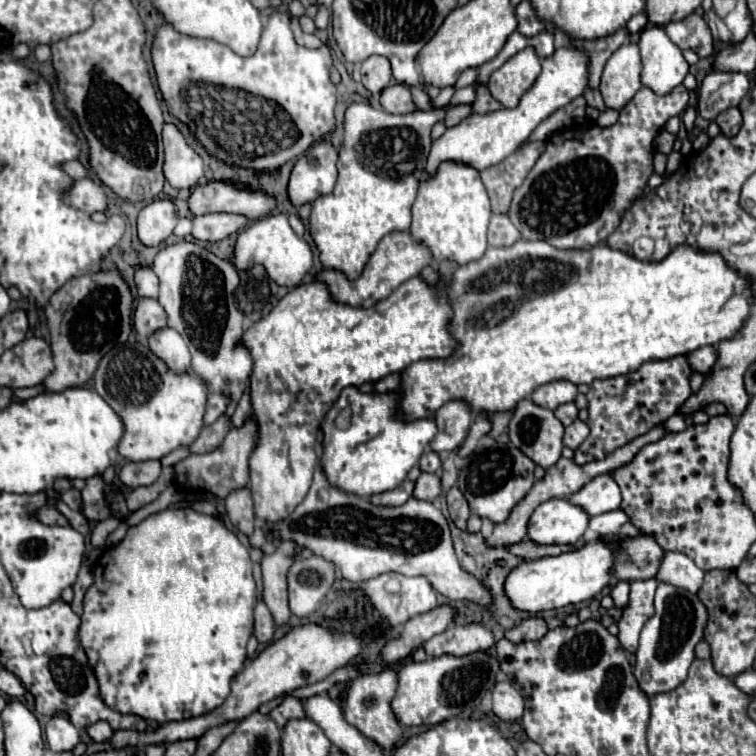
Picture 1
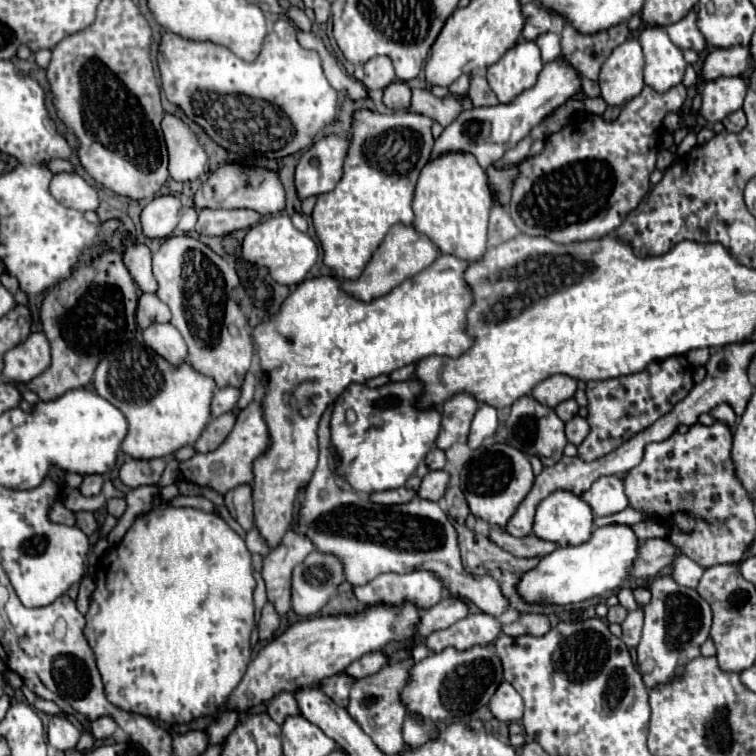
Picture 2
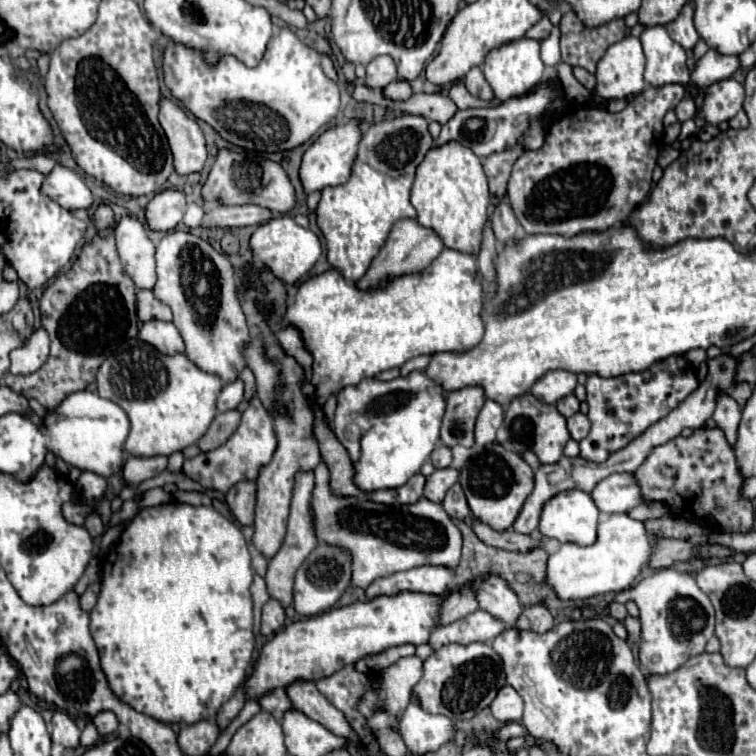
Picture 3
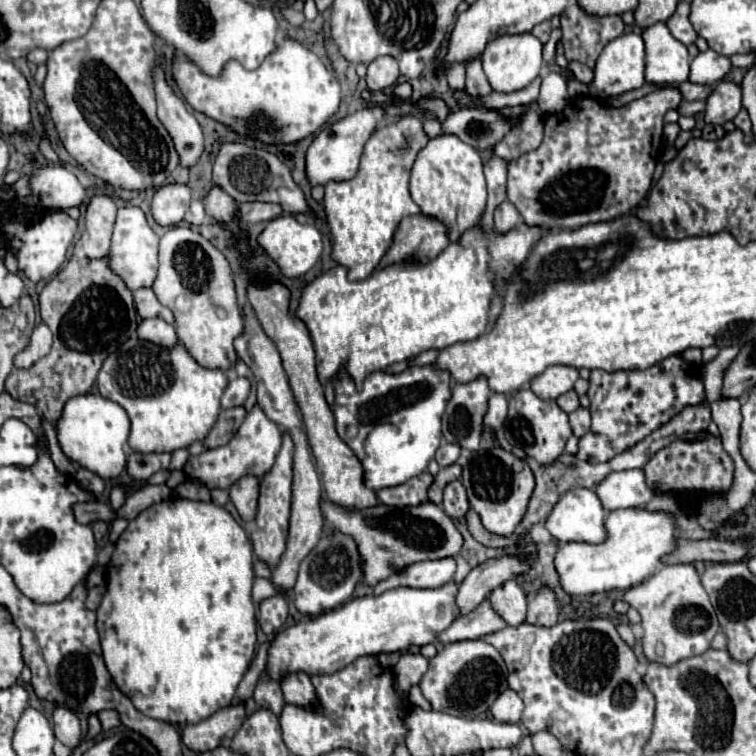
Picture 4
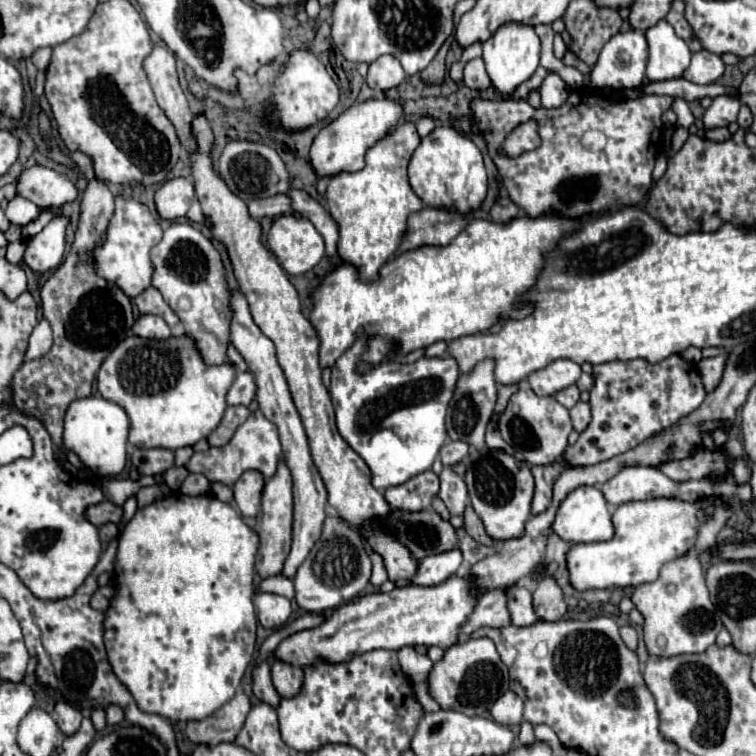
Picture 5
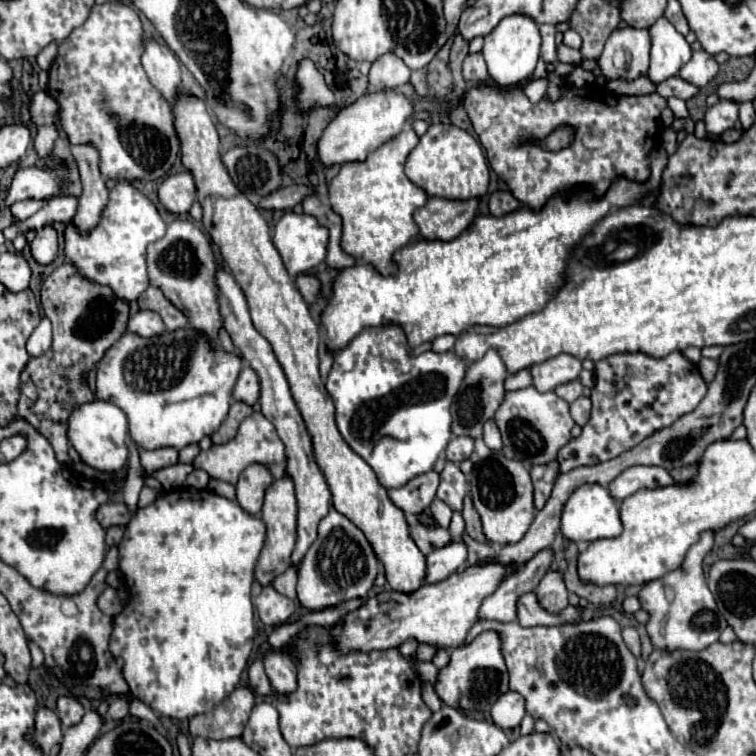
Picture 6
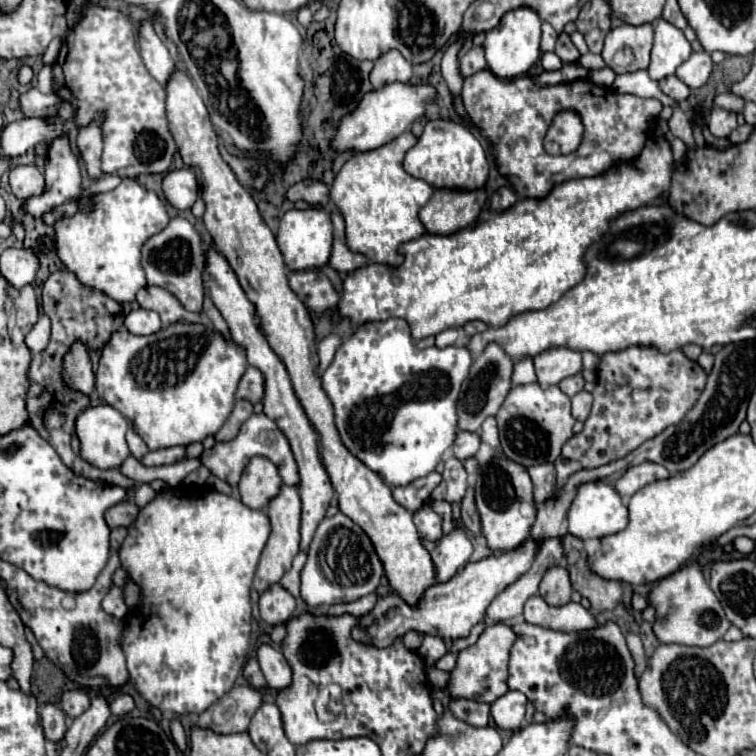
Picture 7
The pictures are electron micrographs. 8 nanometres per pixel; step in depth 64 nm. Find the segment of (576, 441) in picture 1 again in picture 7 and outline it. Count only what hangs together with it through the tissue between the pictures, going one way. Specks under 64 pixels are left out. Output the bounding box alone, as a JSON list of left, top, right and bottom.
[572,390,592,420]

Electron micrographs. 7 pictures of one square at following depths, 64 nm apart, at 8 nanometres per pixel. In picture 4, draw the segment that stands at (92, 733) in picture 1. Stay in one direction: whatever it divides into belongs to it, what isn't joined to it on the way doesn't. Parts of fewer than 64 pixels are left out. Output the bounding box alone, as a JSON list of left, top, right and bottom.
[98,710,120,730]

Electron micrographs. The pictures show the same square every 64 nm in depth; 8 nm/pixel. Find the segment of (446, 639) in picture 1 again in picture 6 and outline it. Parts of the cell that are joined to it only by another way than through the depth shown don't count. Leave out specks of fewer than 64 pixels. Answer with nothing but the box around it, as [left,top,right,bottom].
[480,548,554,622]

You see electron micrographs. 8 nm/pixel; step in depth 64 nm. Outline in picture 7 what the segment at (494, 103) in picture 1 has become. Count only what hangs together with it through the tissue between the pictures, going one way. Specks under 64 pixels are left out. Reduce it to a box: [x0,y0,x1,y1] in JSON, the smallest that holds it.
[458,46,486,78]

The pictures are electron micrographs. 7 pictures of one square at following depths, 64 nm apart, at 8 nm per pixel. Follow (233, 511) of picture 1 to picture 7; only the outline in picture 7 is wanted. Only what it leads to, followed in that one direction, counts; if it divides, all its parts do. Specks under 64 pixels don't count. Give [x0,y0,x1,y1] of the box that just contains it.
[240,456,282,510]

